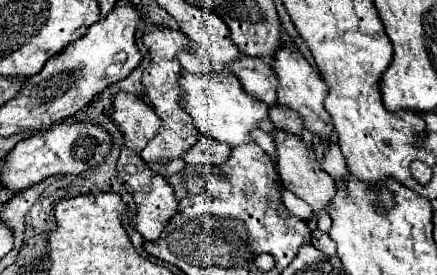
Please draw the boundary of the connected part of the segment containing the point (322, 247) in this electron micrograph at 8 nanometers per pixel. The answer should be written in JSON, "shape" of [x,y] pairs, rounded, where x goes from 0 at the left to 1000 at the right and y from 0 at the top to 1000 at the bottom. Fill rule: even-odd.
{"shape":[[[716,833],[716,840],[712,840],[712,884],[716,884],[730,913],[739,913],[744,927],[767,927],[762,869],[753,869],[748,847],[739,847],[739,840],[730,840],[730,833]]]}

